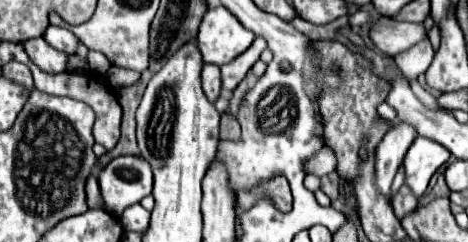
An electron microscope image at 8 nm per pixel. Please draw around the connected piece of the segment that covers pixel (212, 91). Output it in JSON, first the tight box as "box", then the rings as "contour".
{"box":[202,65,220,101],"contour":[[[204,65],[202,89],[210,101],[214,101],[220,95],[220,67],[218,65]]]}

